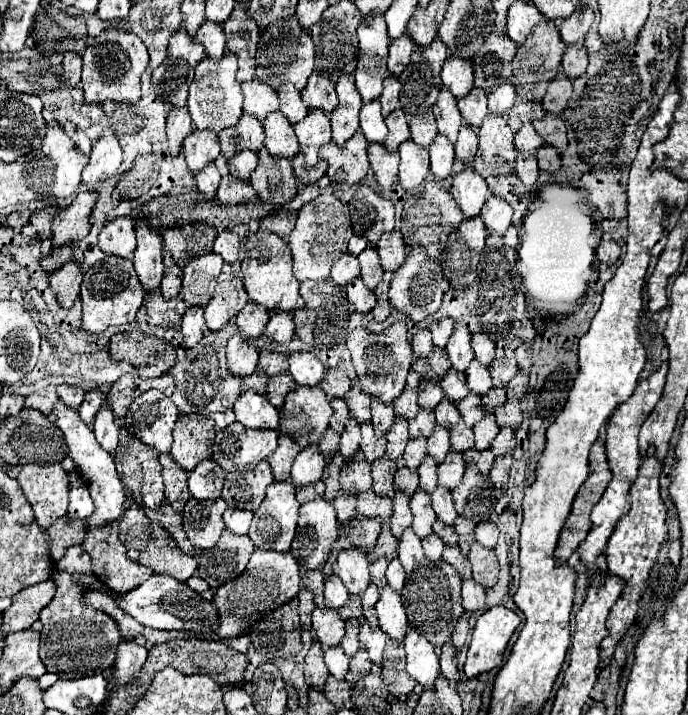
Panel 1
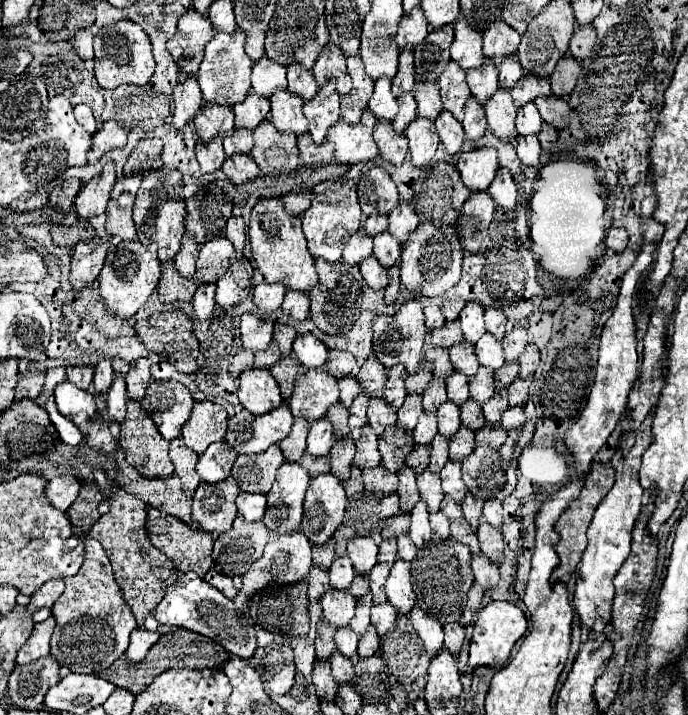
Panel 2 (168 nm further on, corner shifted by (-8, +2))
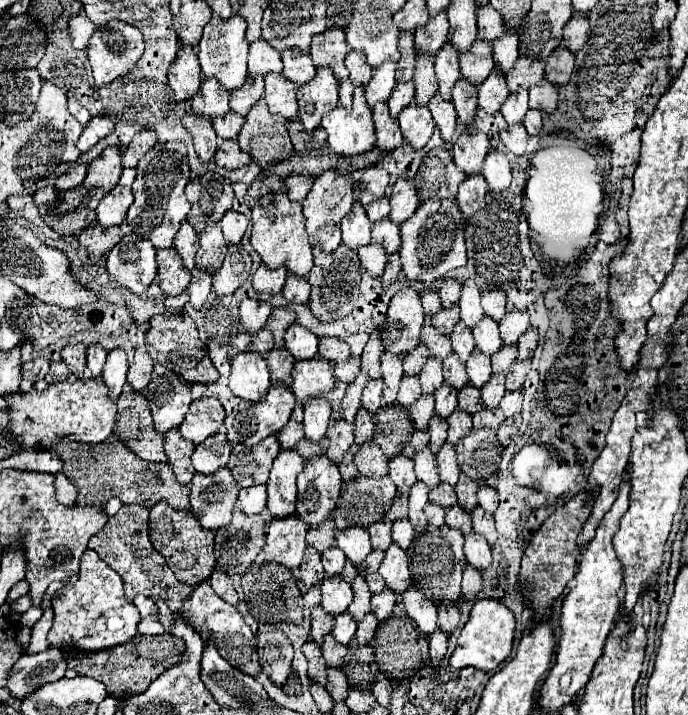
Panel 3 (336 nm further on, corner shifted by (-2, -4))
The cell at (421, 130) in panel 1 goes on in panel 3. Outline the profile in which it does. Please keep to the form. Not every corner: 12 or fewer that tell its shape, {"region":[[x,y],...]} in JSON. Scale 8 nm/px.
{"region":[[417,57],[415,103],[427,105],[437,93],[431,57]]}

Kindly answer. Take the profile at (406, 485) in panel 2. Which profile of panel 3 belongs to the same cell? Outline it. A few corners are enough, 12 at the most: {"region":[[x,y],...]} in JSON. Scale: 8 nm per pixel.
{"region":[[397,455],[389,461],[389,477],[399,495],[409,495],[417,481],[413,461]]}

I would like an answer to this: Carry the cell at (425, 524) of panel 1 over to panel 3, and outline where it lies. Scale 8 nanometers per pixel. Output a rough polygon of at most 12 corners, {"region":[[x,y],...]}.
{"region":[[429,447],[415,453],[415,475],[437,489],[437,459]]}

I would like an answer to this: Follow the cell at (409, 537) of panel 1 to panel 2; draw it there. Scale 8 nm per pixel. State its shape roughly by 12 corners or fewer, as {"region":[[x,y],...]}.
{"region":[[423,499],[411,511],[409,535],[417,547],[431,537]]}

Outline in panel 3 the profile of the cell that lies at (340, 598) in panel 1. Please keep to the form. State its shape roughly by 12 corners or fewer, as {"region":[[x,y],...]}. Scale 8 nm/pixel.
{"region":[[331,547],[321,555],[327,577],[341,575],[345,553]]}

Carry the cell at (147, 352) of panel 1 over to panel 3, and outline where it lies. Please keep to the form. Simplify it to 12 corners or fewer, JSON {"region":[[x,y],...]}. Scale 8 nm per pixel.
{"region":[[187,313],[149,319],[147,345],[189,383],[217,379]]}

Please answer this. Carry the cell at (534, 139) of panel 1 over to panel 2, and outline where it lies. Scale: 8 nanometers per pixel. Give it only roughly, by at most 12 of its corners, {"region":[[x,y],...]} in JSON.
{"region":[[535,103],[519,107],[517,133],[539,133],[541,115]]}

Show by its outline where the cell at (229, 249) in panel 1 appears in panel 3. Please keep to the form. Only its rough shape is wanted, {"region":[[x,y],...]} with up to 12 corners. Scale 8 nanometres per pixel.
{"region":[[227,211],[221,229],[231,245],[239,245],[247,217]]}

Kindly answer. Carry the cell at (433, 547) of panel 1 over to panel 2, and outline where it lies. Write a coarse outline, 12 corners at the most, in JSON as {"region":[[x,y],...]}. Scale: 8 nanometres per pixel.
{"region":[[439,511],[431,515],[431,529],[449,535],[449,519]]}

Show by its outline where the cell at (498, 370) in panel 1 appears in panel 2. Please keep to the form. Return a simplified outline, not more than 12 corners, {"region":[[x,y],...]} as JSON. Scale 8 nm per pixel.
{"region":[[521,325],[503,337],[505,359],[517,361],[527,347]]}

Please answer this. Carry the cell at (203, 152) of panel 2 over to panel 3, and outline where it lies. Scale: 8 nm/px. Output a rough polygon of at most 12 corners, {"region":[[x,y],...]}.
{"region":[[185,115],[199,161],[215,157],[217,137],[211,121]]}

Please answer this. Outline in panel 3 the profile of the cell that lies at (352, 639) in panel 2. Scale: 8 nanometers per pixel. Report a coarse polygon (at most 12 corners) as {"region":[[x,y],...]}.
{"region":[[349,613],[335,617],[331,635],[339,645],[349,645],[357,623]]}

